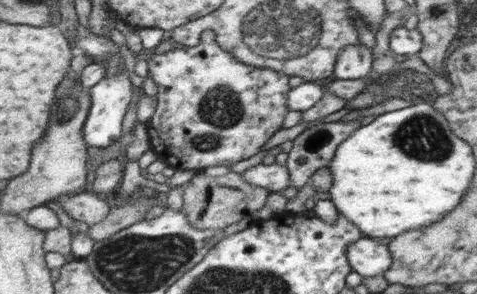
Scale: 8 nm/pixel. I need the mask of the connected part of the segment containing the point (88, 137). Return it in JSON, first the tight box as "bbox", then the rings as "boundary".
{"bbox":[82,70,133,147],"boundary":[[[128,70],[120,75],[102,78],[89,92],[91,107],[82,128],[83,140],[87,147],[108,147],[121,139],[122,121],[132,101],[133,90]]]}

